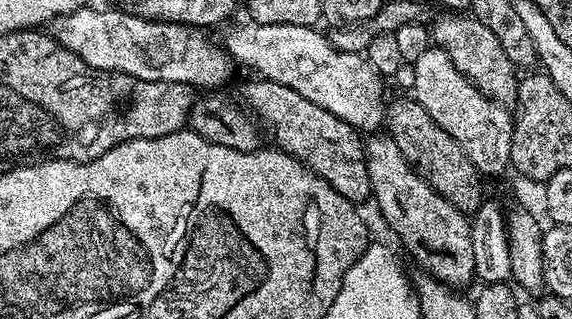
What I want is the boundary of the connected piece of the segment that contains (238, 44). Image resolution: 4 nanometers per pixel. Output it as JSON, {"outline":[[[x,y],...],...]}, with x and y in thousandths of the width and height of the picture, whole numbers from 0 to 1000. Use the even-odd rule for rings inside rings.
{"outline":[[[428,69],[395,113],[392,160],[411,204],[439,213],[460,251],[490,257],[517,282],[524,307],[552,320],[559,345],[587,357],[601,382],[640,420],[654,420],[671,389],[671,245],[629,163],[596,163],[549,82],[469,82]]]}

